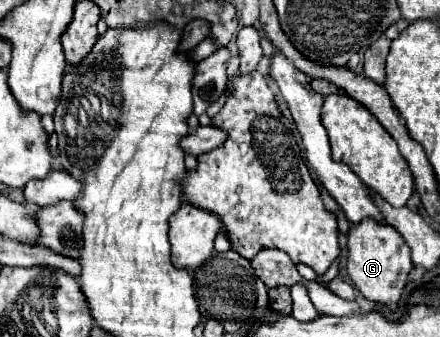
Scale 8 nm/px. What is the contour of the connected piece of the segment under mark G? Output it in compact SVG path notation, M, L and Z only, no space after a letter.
M362 219L360 223L350 223L350 229L346 233L348 239L348 263L346 273L356 285L356 289L370 301L396 305L402 287L408 281L408 273L414 267L410 259L410 247L402 239L402 235L384 223L378 223L374 219Z

